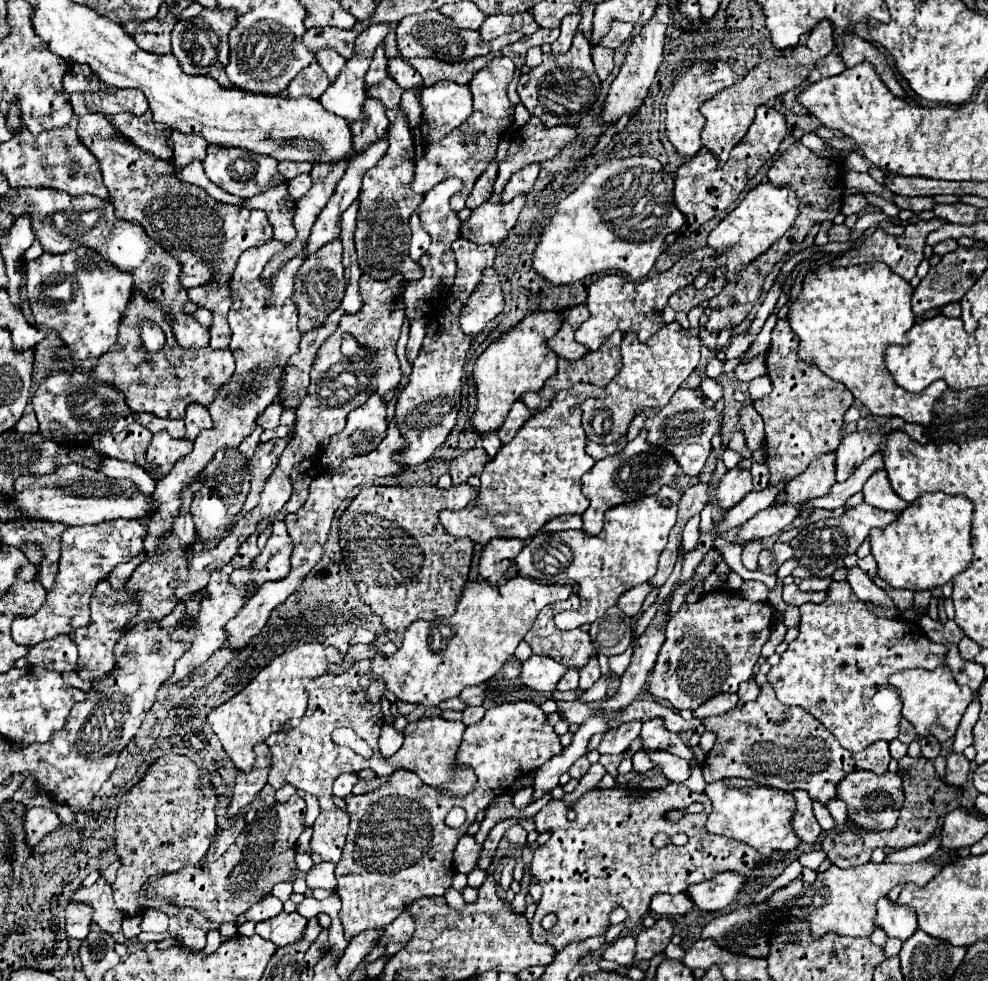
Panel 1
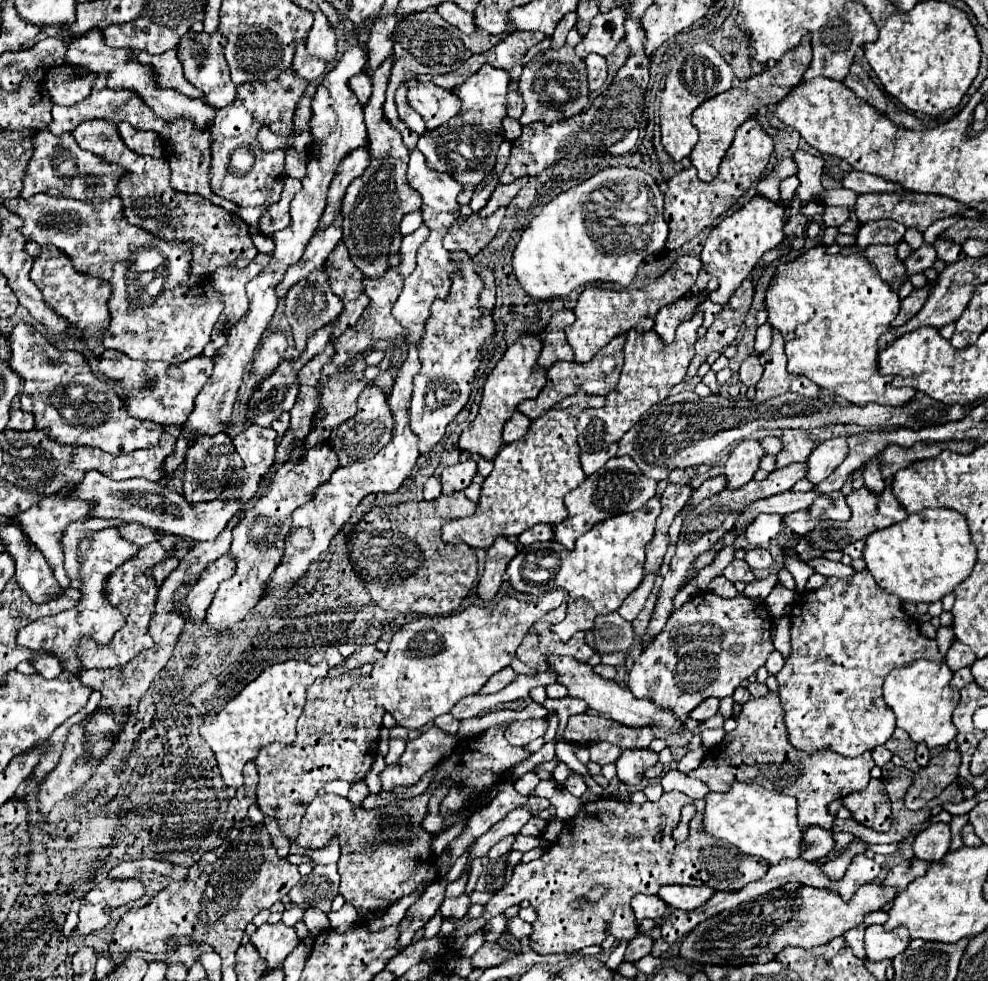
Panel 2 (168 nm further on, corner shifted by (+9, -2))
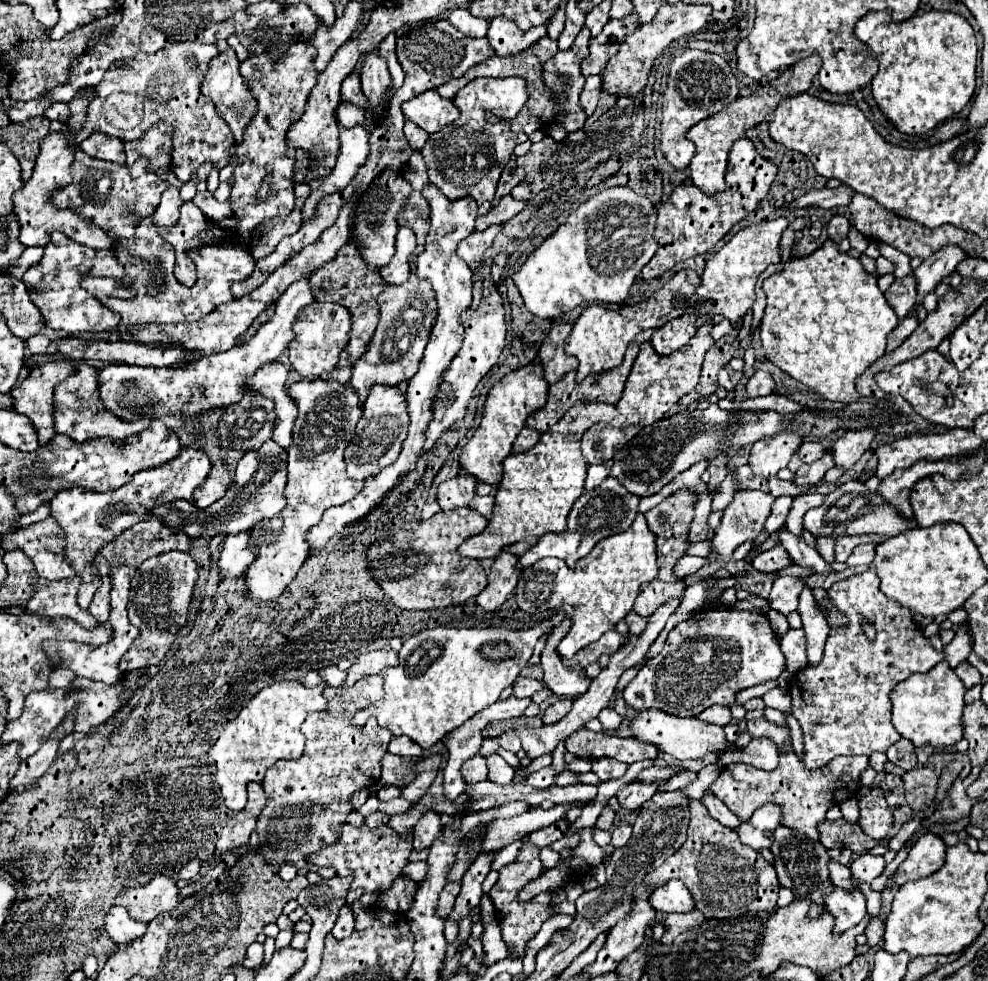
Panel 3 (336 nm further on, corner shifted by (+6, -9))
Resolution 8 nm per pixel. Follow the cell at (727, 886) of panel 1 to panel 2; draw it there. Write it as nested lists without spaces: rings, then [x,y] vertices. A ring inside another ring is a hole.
[[[667,884],[661,886],[657,896],[671,908],[679,910],[695,910],[697,906],[703,906],[715,892],[709,888],[697,888],[697,886],[679,886],[679,884]]]

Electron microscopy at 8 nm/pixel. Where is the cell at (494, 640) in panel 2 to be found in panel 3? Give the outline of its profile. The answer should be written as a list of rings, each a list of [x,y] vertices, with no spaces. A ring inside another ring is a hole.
[[[558,611],[556,615],[538,621],[536,625],[528,629],[502,629],[502,627],[434,627],[434,629],[424,629],[410,639],[404,641],[398,657],[400,663],[396,667],[384,669],[384,697],[368,707],[368,715],[374,715],[378,719],[380,727],[386,727],[392,731],[392,735],[408,735],[414,743],[420,747],[428,749],[436,741],[440,741],[450,729],[456,729],[462,725],[466,719],[482,711],[484,707],[492,705],[502,689],[510,687],[514,677],[520,673],[520,669],[528,663],[532,649],[536,641],[540,639],[542,633],[552,631],[554,625],[558,625],[566,613]],[[484,645],[496,645],[498,651],[510,651],[502,659],[488,659],[484,657],[482,649]]]

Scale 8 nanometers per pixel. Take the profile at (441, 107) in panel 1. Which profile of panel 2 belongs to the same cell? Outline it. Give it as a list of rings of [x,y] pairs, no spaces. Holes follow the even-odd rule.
[[[417,82],[411,86],[407,100],[411,108],[421,114],[427,130],[441,126],[461,110],[459,98],[455,98],[451,90],[443,90],[431,82]]]

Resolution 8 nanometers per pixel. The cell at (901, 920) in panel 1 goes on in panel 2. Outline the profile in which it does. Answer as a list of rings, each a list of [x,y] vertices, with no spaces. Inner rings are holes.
[[[869,926],[865,934],[865,950],[867,960],[881,962],[881,960],[893,960],[897,954],[901,954],[909,946],[911,938],[903,926],[887,932],[883,926]]]

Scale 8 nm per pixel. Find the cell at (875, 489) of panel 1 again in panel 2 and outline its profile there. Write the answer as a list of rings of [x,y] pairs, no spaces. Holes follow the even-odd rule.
[[[873,458],[865,470],[863,470],[863,478],[865,478],[865,486],[869,490],[883,490],[885,488],[885,482],[883,482],[883,476],[881,476],[881,460],[879,458]]]

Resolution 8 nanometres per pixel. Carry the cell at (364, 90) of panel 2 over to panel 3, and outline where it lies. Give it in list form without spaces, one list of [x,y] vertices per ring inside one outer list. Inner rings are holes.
[[[350,73],[344,79],[344,83],[342,83],[342,101],[352,103],[352,105],[360,105],[362,109],[368,105],[368,97],[364,97],[364,93],[360,89],[358,73]]]

